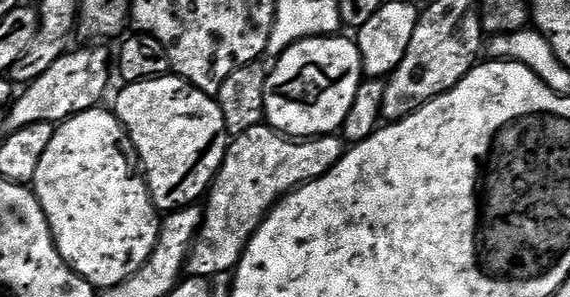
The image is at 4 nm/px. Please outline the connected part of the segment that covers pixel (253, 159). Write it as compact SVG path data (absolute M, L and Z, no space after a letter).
M265 123L237 134L226 146L224 163L204 198L202 226L192 246L199 267L207 269L202 271L210 274L222 268L233 270L267 213L293 189L324 176L343 152L344 141L338 135L291 139Z

